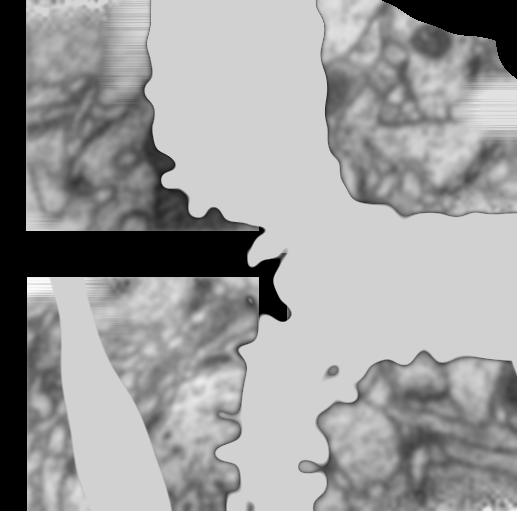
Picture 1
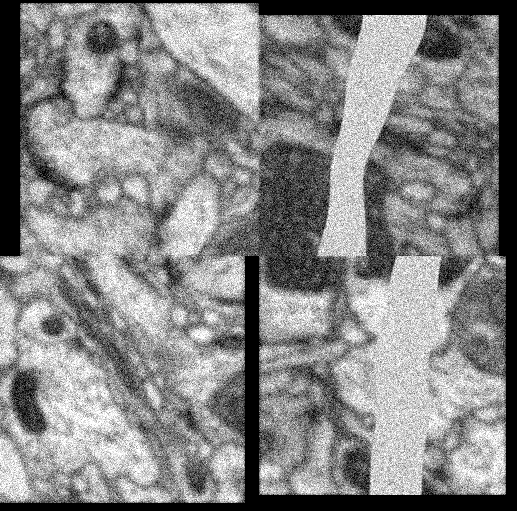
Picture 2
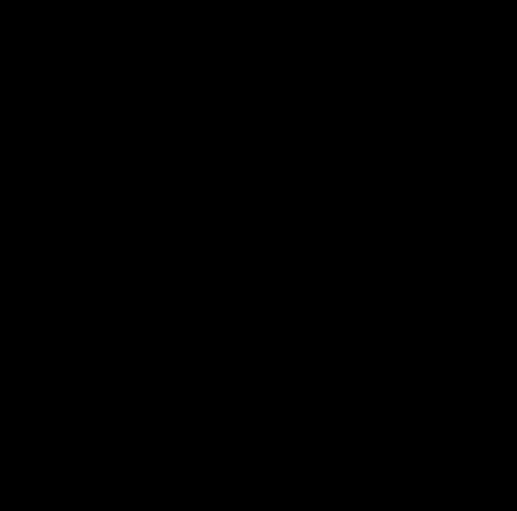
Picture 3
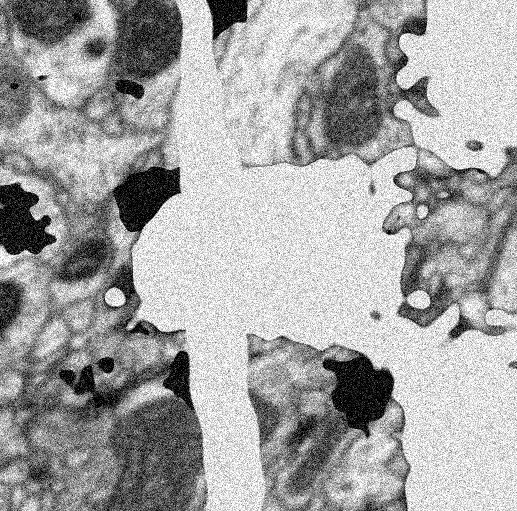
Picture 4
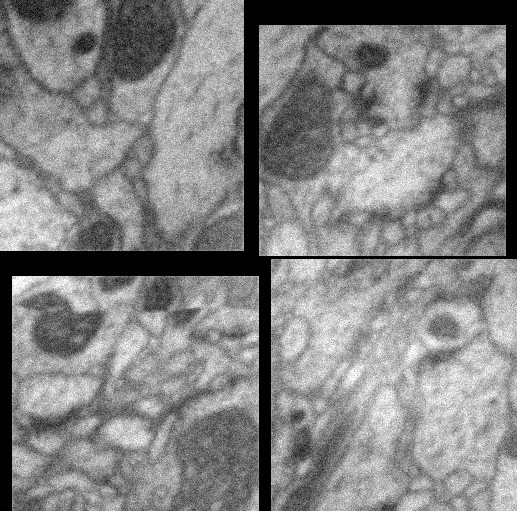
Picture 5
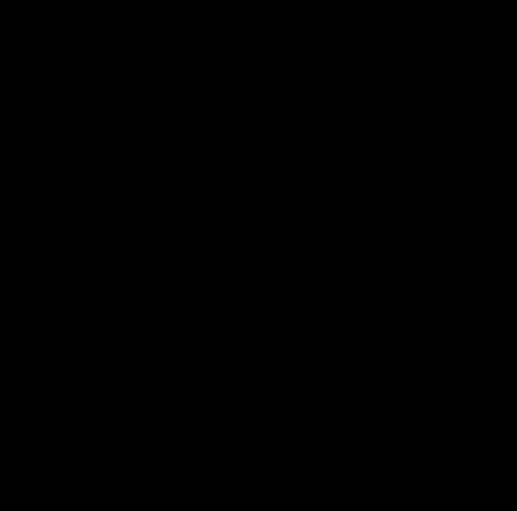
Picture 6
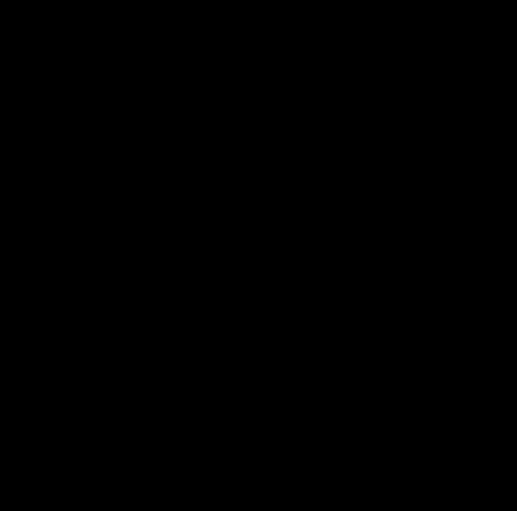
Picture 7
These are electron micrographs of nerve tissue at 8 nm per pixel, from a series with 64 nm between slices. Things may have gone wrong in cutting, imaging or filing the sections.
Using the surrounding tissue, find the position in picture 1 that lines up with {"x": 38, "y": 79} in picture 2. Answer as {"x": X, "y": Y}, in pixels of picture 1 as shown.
{"x": 500, "y": 77}

